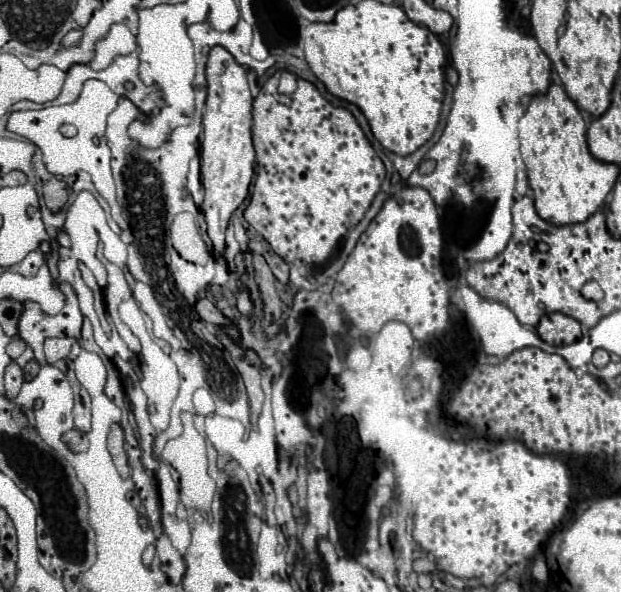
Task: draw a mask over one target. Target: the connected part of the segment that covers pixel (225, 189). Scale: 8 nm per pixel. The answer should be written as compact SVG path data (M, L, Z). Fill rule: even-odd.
M214 47L208 55L206 65L208 97L202 115L202 185L204 185L204 219L208 223L208 237L212 239L214 251L224 255L226 241L224 233L232 213L248 197L248 187L254 175L254 147L252 147L252 95L246 81L246 69L234 61L234 57Z

